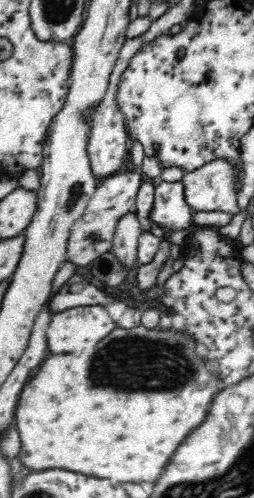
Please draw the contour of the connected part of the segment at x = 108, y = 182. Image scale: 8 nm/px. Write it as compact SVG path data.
M140 173L114 174L100 182L86 211L74 223L66 245L66 259L77 266L89 265L103 253L110 252L117 225L127 213L134 210L136 197L144 183Z

